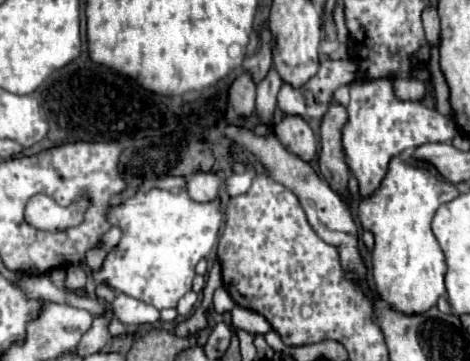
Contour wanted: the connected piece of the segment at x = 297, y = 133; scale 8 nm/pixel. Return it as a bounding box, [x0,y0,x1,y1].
[275,117,317,163]

